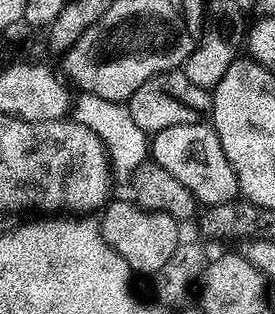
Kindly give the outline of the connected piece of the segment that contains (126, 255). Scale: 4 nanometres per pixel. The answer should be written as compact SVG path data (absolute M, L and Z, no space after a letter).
M132 200L128 202L109 201L103 207L98 221L106 244L110 244L110 248L114 248L114 252L118 252L118 256L122 256L122 260L126 260L128 267L137 275L155 276L159 272L161 263L170 260L182 243L181 223L162 212L144 210Z

